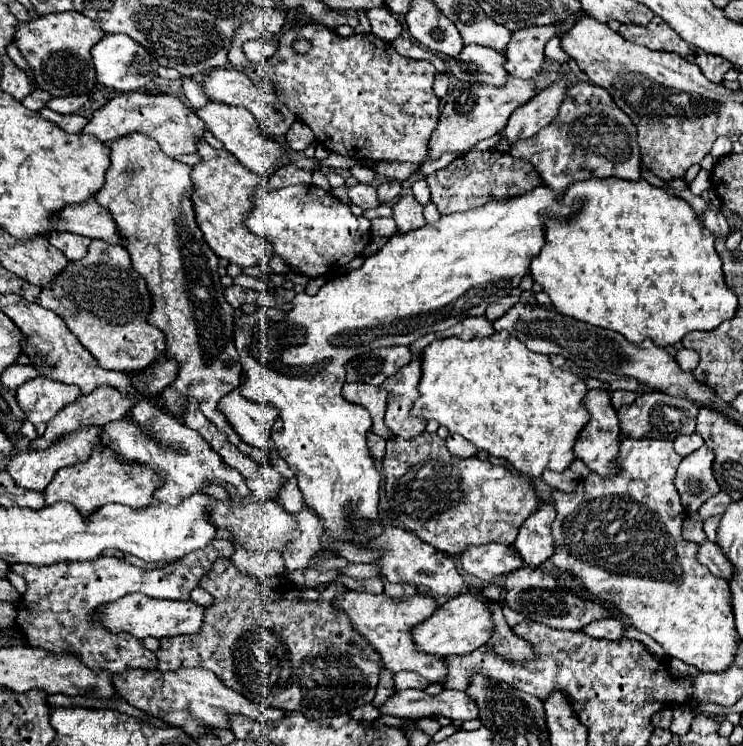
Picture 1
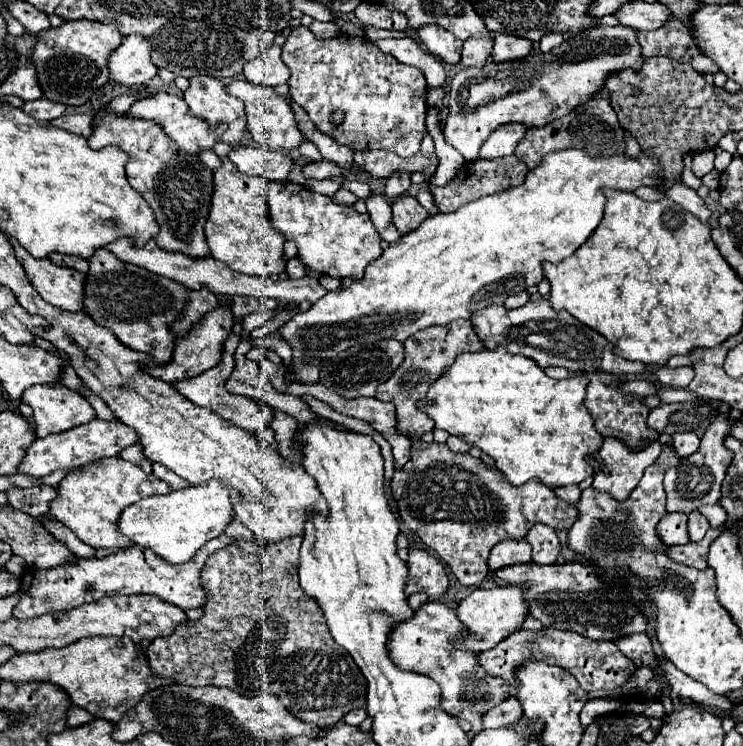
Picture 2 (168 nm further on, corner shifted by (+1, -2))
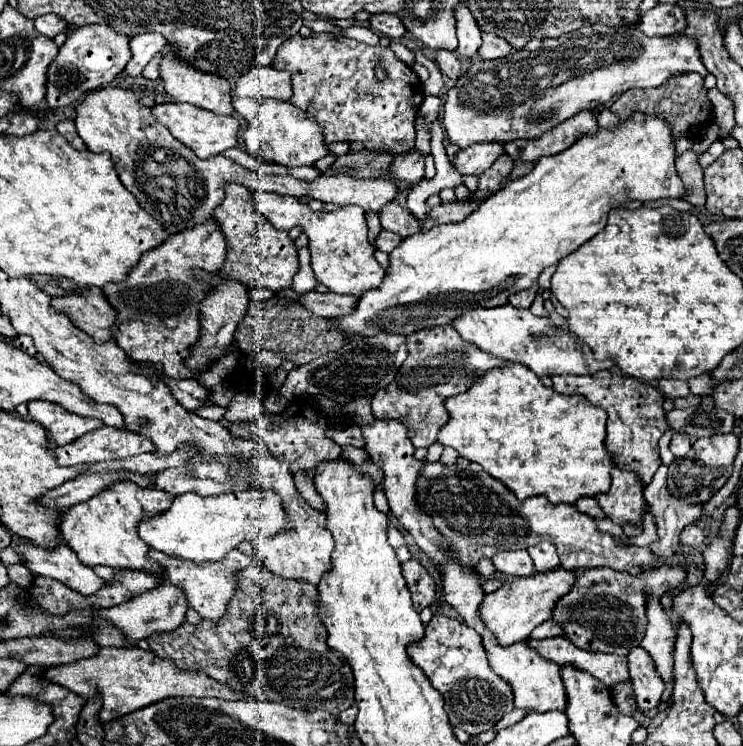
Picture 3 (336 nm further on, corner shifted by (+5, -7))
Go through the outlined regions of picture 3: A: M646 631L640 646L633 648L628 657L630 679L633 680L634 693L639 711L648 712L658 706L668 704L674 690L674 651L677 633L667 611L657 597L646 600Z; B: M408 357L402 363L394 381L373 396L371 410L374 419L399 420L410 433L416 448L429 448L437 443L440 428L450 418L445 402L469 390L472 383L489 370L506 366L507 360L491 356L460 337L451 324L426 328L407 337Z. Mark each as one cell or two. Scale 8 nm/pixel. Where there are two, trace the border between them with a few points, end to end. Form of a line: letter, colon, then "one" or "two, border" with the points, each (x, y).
A: two, border (640, 645), (650, 659), (655, 673), (664, 685), (660, 697), (662, 704)
B: one

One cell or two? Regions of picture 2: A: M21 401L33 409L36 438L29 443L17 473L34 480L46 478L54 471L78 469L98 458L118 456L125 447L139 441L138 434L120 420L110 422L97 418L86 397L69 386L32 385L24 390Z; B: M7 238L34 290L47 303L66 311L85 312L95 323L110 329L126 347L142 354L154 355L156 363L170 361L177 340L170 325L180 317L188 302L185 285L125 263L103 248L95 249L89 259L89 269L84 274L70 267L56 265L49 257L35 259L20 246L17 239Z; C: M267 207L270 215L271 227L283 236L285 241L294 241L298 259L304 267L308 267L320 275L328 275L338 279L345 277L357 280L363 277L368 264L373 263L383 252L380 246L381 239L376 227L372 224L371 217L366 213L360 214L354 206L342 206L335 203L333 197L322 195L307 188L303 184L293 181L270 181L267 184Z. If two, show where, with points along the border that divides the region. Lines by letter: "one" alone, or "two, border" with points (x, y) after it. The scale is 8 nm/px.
A: two, border (96, 418), (94, 417), (87, 422), (57, 433), (36, 437)
B: two, border (85, 274), (82, 285), (82, 308), (85, 311)
C: one

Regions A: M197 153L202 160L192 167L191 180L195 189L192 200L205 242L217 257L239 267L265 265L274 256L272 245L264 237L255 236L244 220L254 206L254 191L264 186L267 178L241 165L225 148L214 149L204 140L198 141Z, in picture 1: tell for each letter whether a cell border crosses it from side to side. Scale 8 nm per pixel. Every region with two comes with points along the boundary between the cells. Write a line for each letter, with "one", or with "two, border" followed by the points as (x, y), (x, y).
A: one

